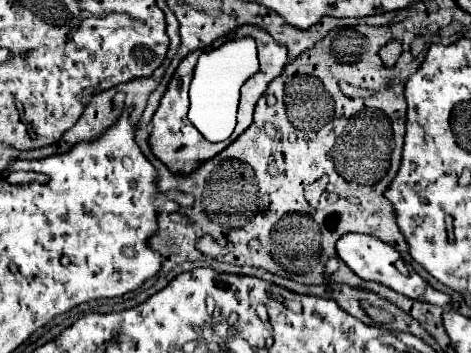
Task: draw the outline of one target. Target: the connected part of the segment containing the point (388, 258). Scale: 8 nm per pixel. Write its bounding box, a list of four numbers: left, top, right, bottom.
[336,233,450,307]

